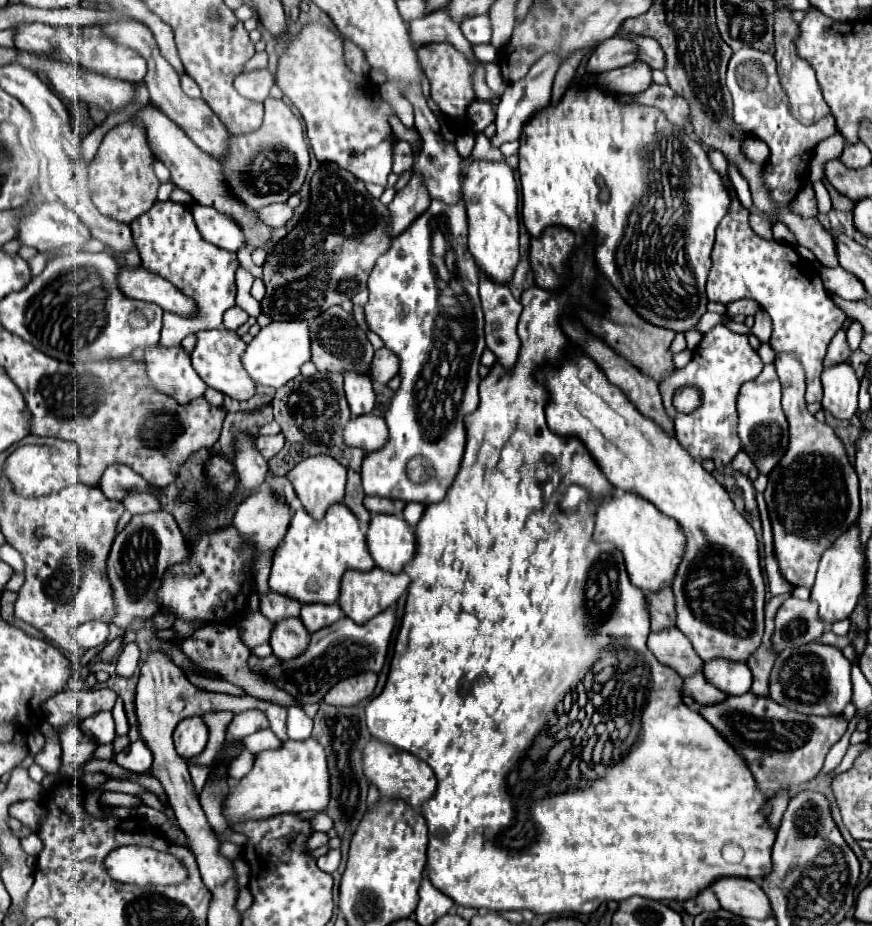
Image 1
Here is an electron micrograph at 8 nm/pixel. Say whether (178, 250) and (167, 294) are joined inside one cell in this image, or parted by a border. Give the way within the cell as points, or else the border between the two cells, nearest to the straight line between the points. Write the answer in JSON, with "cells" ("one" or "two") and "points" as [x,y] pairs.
{"cells":"two","points":[[146,269],[170,281],[177,289],[180,289],[180,292],[185,293],[185,295],[192,297],[192,300],[194,300]]}

